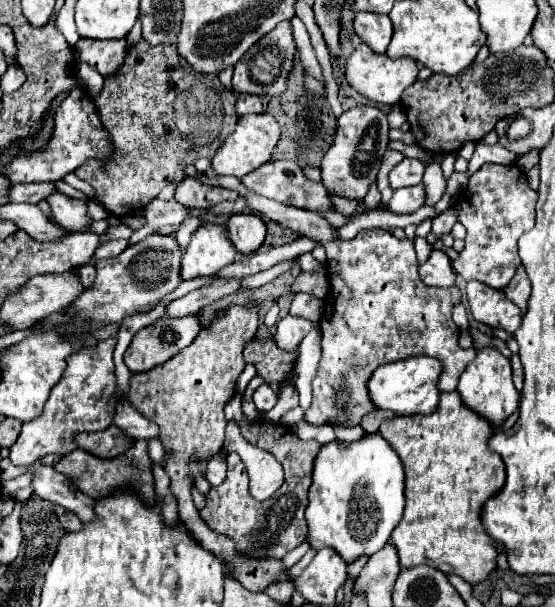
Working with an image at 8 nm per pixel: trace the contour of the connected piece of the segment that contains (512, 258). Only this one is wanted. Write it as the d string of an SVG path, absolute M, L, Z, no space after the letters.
M482 165L482 169L470 177L466 191L460 193L458 199L452 203L452 207L456 207L456 219L468 231L466 247L454 261L456 273L460 273L466 281L476 279L488 287L504 289L504 285L510 281L510 277L514 275L514 271L520 265L518 239L524 231L532 229L532 225L536 221L536 211L534 211L536 201L538 201L538 193L530 189L526 175L516 165Z

